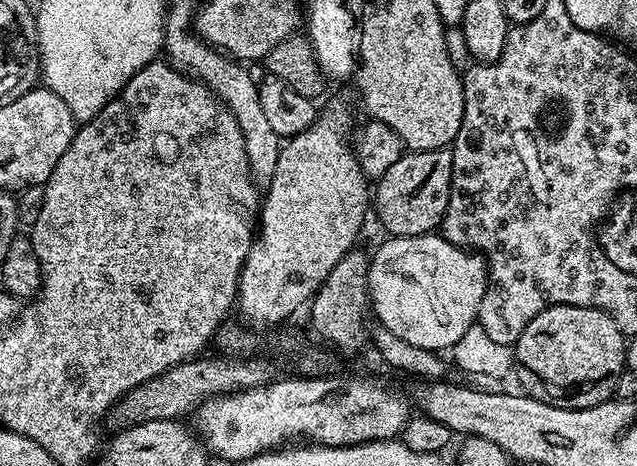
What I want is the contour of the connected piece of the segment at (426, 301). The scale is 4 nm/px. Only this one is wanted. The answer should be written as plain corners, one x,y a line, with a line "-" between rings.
441,234
425,236
391,236
370,257
369,286
370,311
397,338
405,338
421,350
442,353
450,350
479,319
481,298
487,289
487,262
480,253
451,244

